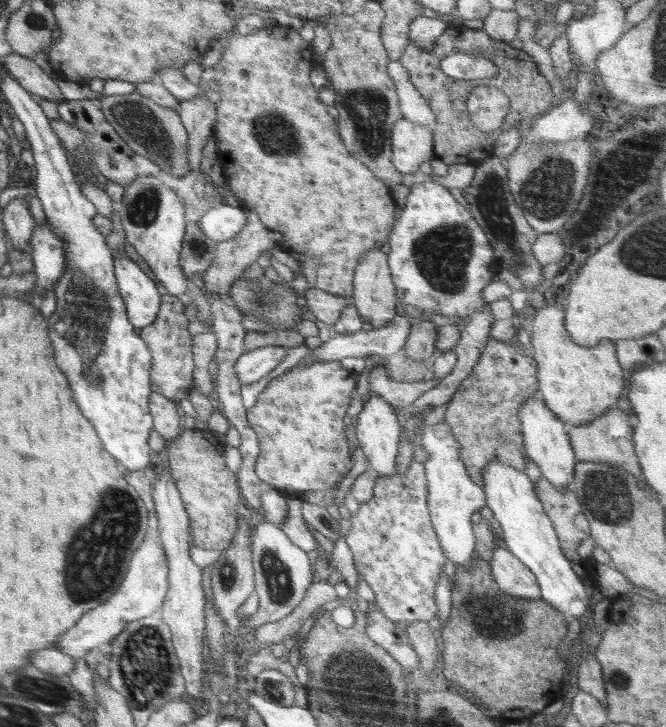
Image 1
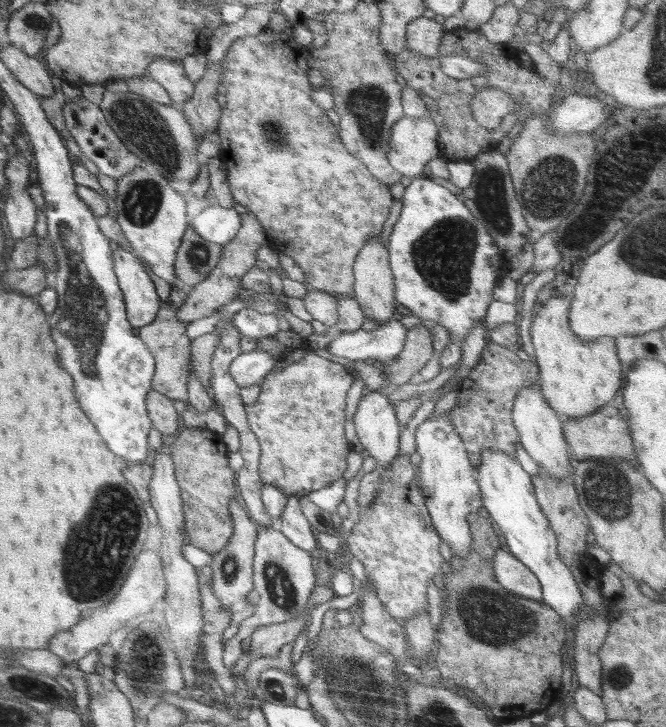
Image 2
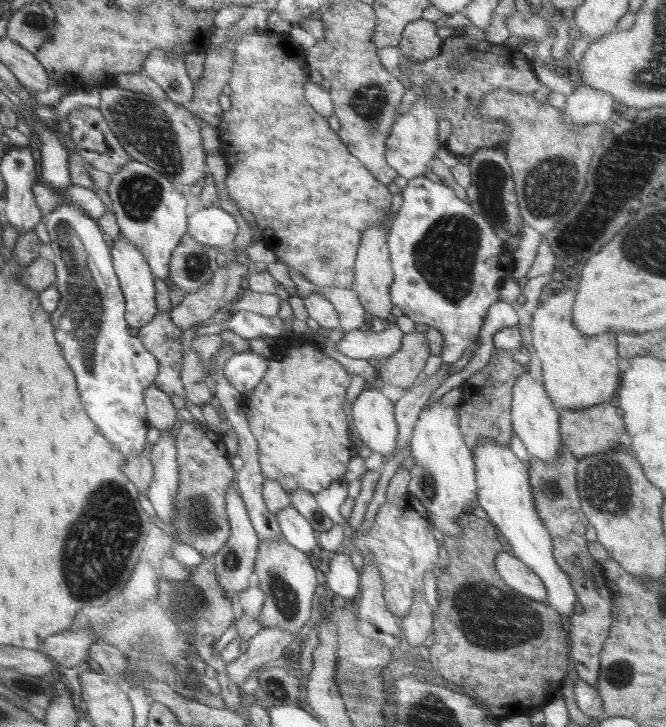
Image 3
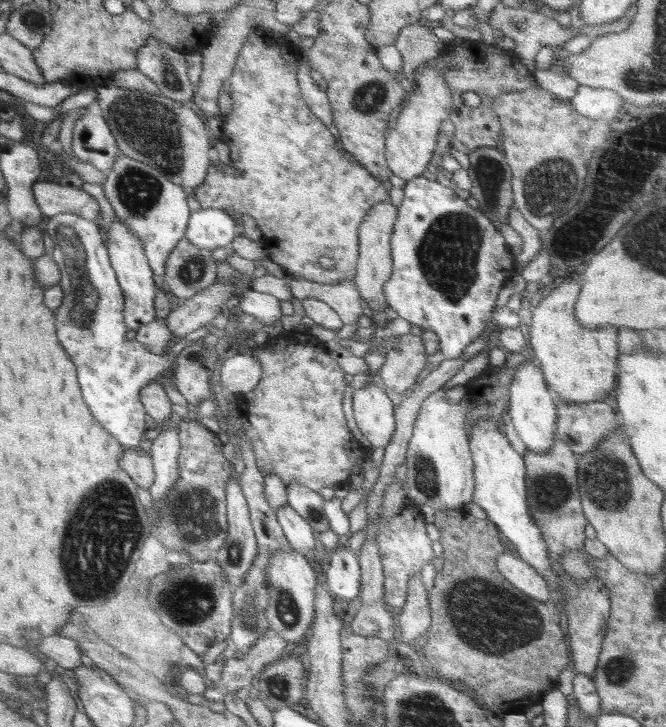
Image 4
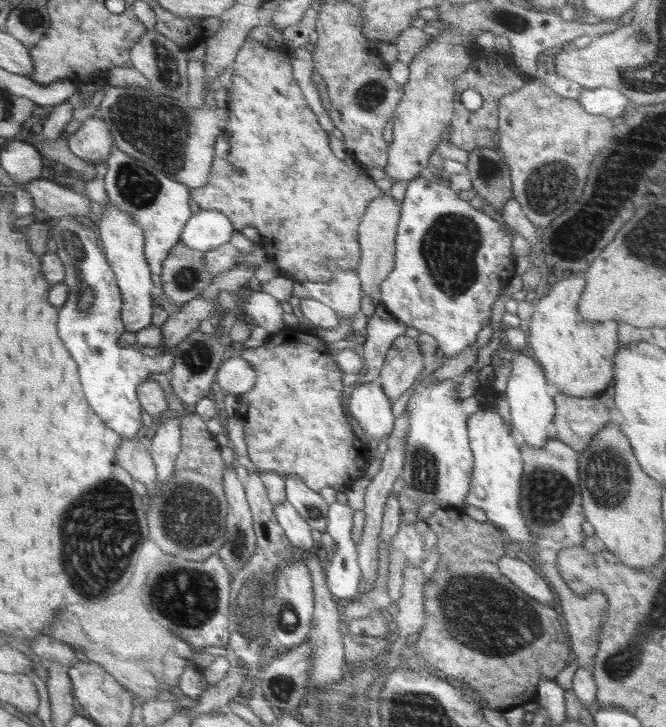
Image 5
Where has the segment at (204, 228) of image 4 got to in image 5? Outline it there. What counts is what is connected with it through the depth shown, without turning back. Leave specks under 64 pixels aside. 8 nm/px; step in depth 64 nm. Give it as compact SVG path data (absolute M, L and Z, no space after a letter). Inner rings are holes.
M200 209L186 221L179 242L184 243L188 249L208 253L230 243L234 232L226 214L219 210Z

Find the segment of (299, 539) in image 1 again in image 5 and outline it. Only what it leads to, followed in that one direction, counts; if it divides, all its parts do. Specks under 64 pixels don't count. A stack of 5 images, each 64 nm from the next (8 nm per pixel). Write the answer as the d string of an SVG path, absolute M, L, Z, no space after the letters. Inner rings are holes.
M288 501L273 505L273 512L288 540L296 548L308 550L318 546L312 540L312 535L310 535L311 526L301 518L300 514Z

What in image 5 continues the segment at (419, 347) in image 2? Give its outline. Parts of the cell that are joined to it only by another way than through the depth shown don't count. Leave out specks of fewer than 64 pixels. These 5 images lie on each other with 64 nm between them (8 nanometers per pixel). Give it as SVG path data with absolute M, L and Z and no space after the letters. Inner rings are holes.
M404 334L392 343L378 379L384 394L390 400L396 401L414 385L424 369L423 358L417 339L414 337Z

